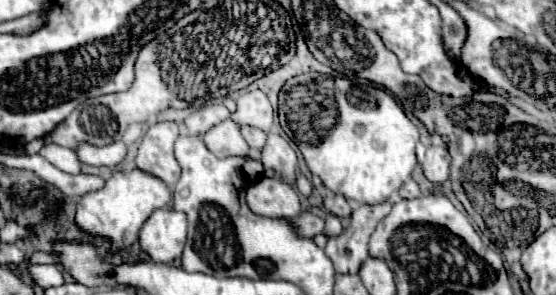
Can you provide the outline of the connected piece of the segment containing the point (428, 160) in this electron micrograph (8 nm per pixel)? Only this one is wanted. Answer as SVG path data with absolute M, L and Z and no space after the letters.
M430 146L426 150L426 158L422 162L424 168L424 176L434 182L434 184L442 184L450 178L450 154L446 148L440 146Z

